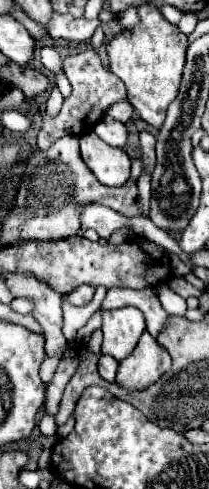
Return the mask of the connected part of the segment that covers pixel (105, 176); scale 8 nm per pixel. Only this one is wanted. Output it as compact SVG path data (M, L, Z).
M93 131L81 135L79 143L81 157L91 173L99 179L99 183L107 187L121 187L127 183L131 159L123 149L103 143Z

